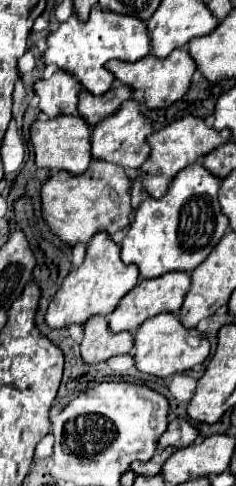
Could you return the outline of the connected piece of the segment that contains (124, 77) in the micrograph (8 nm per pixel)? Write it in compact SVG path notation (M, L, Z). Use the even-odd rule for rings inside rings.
M176 49L166 59L156 59L152 55L146 55L144 59L134 61L134 63L110 61L108 71L112 71L112 75L122 85L126 85L134 91L138 91L138 89L144 91L144 105L148 109L164 109L164 107L170 107L174 101L182 99L182 95L188 91L192 73L196 71L196 65L194 65L194 59L188 55L186 49Z

